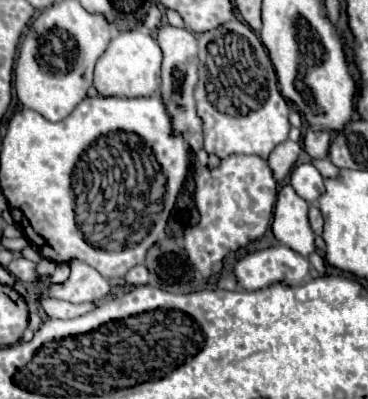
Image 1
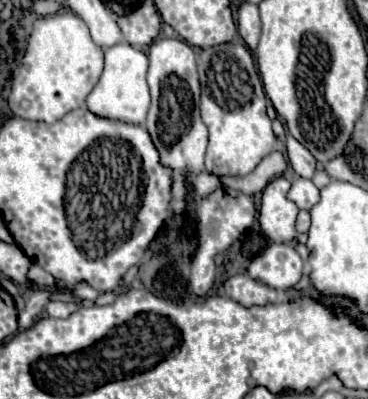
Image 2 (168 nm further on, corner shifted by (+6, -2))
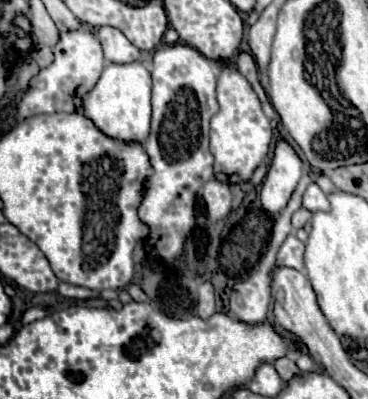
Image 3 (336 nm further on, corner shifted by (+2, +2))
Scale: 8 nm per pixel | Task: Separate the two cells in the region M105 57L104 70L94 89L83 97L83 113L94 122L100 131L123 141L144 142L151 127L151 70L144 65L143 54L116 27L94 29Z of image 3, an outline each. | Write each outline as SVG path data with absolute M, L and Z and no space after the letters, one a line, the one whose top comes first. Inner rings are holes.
M103 25L94 30L107 62L131 63L131 61L143 59L142 52L132 45L120 29Z
M144 59L131 63L105 62L94 89L83 97L83 113L100 131L123 141L144 142L151 127L151 70Z

